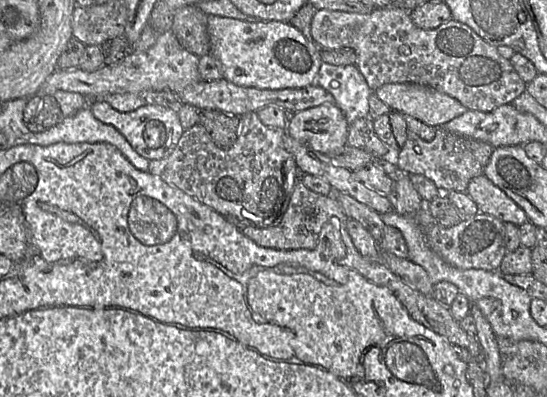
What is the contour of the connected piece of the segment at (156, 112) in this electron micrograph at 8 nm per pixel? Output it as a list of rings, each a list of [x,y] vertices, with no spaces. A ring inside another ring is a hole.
[[[104,101],[92,102],[89,107],[95,118],[115,127],[132,148],[148,161],[168,157],[176,148],[185,131],[180,123],[177,111],[172,108],[160,105],[145,105],[133,111],[121,112]]]

